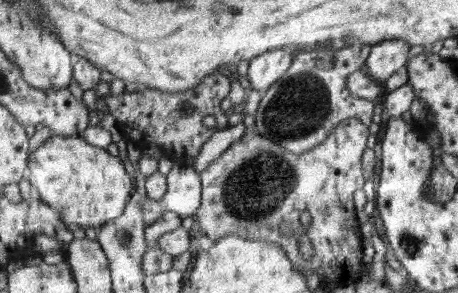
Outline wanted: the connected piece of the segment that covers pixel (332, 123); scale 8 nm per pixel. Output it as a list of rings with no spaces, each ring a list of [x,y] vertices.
[[[362,41],[345,43],[341,50],[320,48],[317,52],[299,52],[285,76],[262,94],[255,115],[256,132],[302,154],[322,144],[349,118],[359,118],[368,126],[373,124],[375,102],[353,95],[348,88],[348,77],[367,64],[370,53],[370,45]]]

